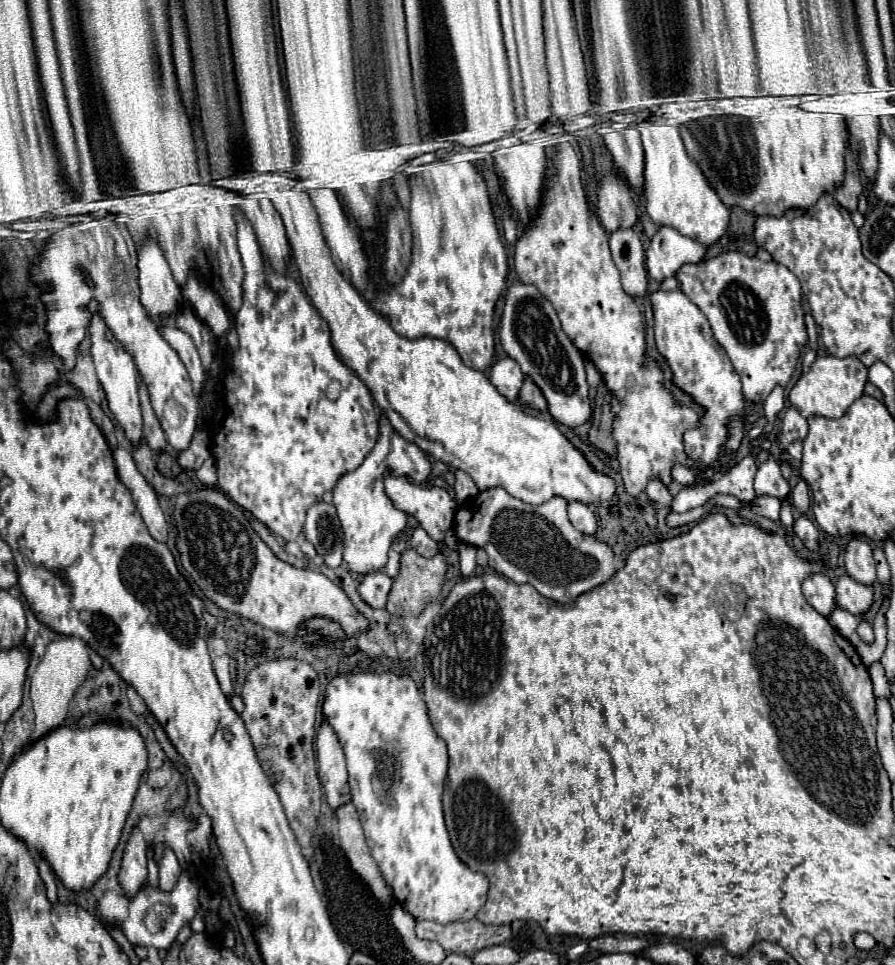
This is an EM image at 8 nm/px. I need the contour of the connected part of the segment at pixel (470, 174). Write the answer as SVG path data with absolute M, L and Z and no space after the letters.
M437 160L413 170L417 172L407 176L411 186L409 220L413 228L413 258L409 270L387 294L373 292L365 294L365 298L373 300L373 308L391 320L397 334L405 338L429 336L449 340L465 366L483 372L491 366L495 354L493 310L507 280L507 252L495 224L485 178L471 162L453 164L447 160Z

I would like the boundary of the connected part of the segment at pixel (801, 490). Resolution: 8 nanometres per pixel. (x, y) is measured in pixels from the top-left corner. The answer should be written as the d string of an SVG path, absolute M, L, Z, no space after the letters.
M799 480L797 482L797 486L793 488L791 491L792 495L792 505L795 509L797 509L800 513L806 513L811 504L811 497L809 493L809 486L803 482L803 480Z

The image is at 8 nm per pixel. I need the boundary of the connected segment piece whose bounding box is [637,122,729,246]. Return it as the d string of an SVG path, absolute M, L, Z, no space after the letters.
M639 122L637 130L641 132L645 146L645 198L651 220L657 226L677 228L683 236L689 236L705 246L717 242L727 230L729 208L723 206L699 164L687 154L679 126Z

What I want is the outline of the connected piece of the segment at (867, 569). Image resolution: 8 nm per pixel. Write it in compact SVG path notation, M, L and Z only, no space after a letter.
M857 538L847 544L845 550L845 568L847 574L857 580L859 584L875 584L877 574L875 574L875 560L873 560L873 550L869 542L859 542Z

